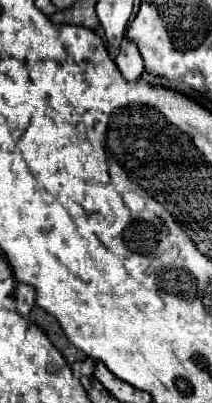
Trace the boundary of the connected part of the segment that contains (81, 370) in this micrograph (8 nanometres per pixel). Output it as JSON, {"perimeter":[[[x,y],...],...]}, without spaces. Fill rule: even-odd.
{"perimeter":[[[87,358],[87,360],[83,360],[83,362],[75,362],[75,364],[71,364],[71,370],[73,370],[73,374],[79,378],[79,376],[91,376],[93,374],[93,368],[95,368],[95,362],[91,360],[91,358]]]}

